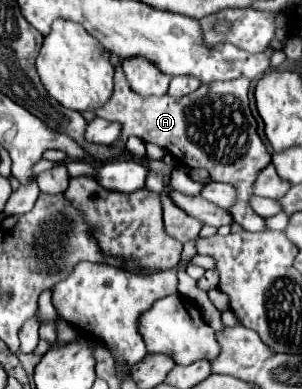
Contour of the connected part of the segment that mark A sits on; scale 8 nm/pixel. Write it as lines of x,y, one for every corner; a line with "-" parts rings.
116,60
114,94
102,110
94,110
96,116
122,124
122,136
138,136
146,144
158,144
168,150
178,164
190,168
208,170
210,178
216,182
228,182
238,190
238,200
230,208
234,222
248,232
266,230
266,220
250,208
252,186
260,170
264,170
272,156
256,132
256,120
248,104
248,78
236,78
230,82
212,82
200,86
196,92
182,98
172,98
168,94
142,98
130,90
126,76
122,74
122,60

